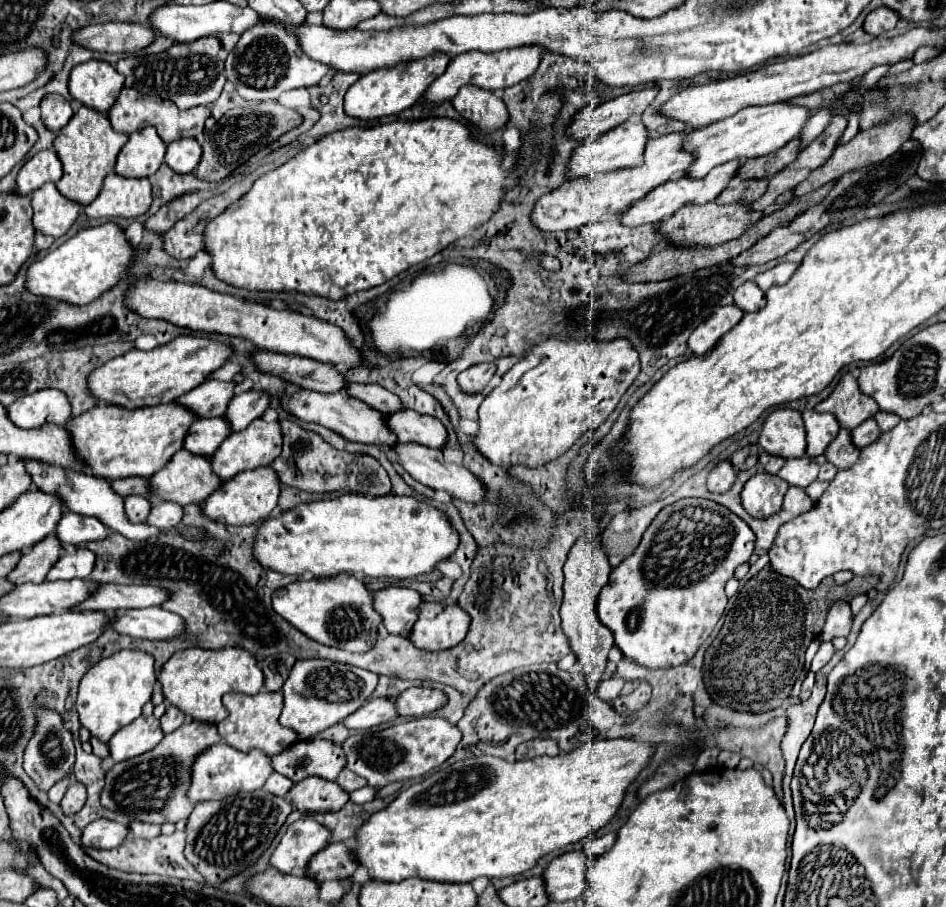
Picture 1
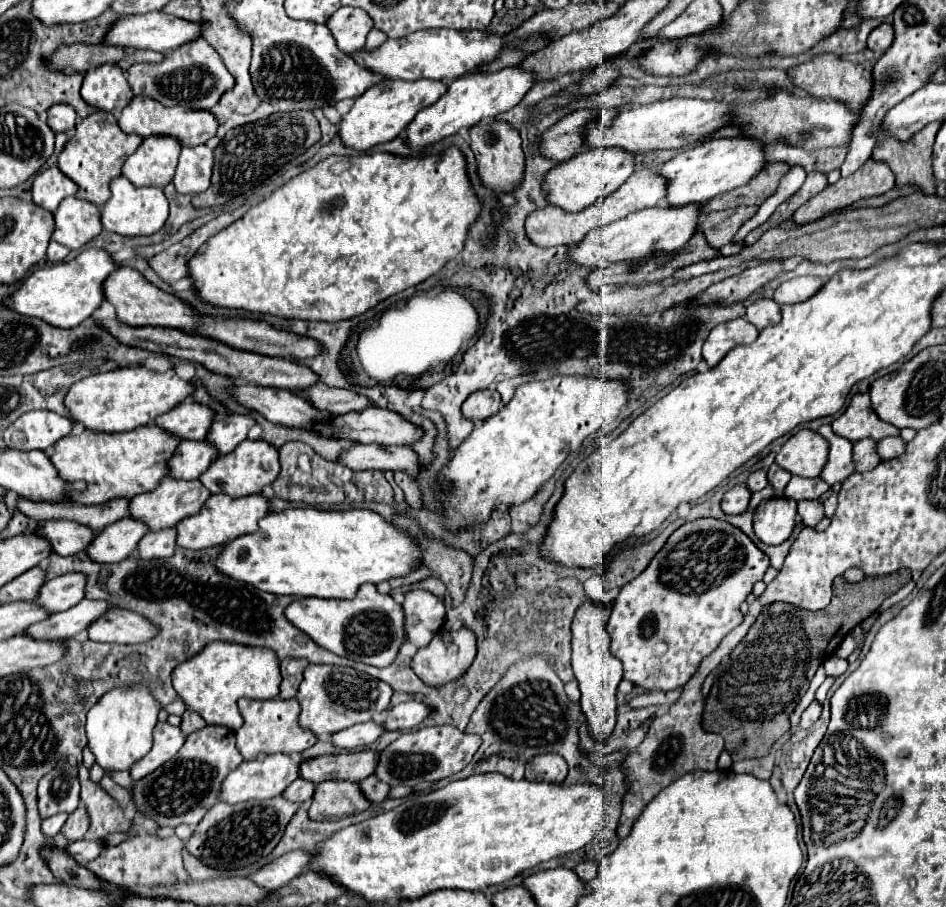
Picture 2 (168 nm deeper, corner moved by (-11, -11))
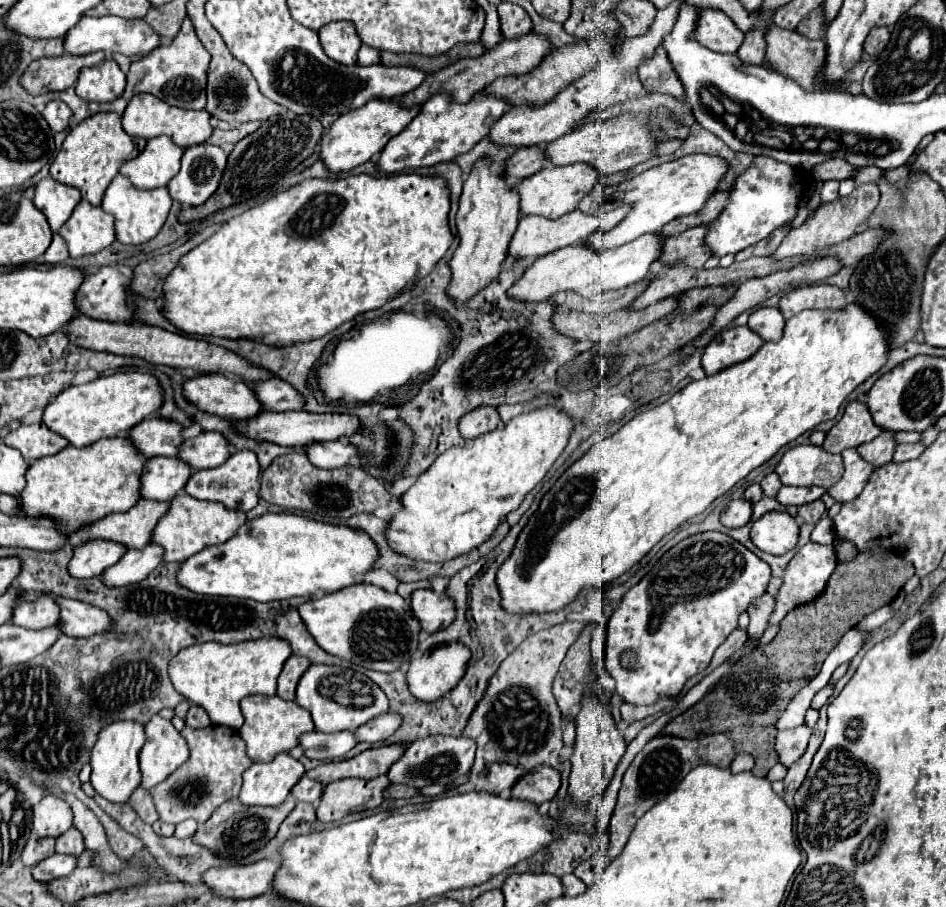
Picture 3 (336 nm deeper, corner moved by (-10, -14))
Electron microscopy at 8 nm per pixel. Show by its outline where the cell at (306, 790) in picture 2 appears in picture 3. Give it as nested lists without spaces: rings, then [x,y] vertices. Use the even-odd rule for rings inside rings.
[[[301,778],[295,788],[291,790],[291,796],[297,798],[299,802],[309,802],[309,804],[317,804],[321,798],[323,786],[317,780],[309,780],[309,778]]]

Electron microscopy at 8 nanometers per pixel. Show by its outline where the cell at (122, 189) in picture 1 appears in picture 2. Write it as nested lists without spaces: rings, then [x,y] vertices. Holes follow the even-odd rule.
[[[120,175],[110,183],[110,193],[110,199],[102,207],[104,229],[124,237],[138,237],[152,235],[164,227],[168,219],[168,199],[160,187],[134,187],[126,177]]]

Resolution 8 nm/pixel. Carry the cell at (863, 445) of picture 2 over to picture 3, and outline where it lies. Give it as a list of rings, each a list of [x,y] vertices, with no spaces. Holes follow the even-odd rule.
[[[883,432],[881,436],[877,436],[871,442],[865,442],[857,448],[859,456],[867,462],[871,462],[873,468],[885,466],[891,462],[893,458],[893,450],[895,450],[895,440],[893,440],[893,432]]]

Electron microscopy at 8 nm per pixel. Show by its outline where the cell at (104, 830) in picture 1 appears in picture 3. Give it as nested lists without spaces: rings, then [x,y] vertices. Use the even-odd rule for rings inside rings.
[[[53,854],[45,860],[41,860],[39,864],[35,864],[33,876],[35,876],[35,880],[51,882],[51,880],[57,880],[57,878],[63,878],[63,876],[71,874],[75,868],[77,868],[77,856]]]

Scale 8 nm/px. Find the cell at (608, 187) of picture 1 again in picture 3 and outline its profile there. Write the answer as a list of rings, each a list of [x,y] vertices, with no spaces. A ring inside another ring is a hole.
[[[621,204],[613,210],[601,212],[599,216],[587,216],[585,212],[577,212],[577,210],[571,212],[571,214],[565,214],[557,220],[549,220],[549,218],[543,218],[543,216],[523,216],[519,220],[517,232],[515,232],[515,236],[509,244],[509,254],[517,256],[517,258],[541,258],[541,256],[555,252],[559,248],[565,248],[569,244],[581,244],[597,230],[605,232],[605,230],[615,228],[627,216],[627,212],[631,212],[631,206]]]

